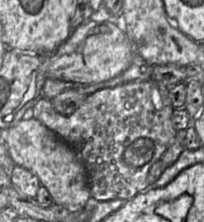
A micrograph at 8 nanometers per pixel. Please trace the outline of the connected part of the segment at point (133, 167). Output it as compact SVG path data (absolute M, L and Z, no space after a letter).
M149 80L127 83L90 94L70 116L58 113L50 99L40 97L32 108L32 116L77 152L87 171L91 198L104 202L115 199L130 200L150 187L147 180L150 168L161 160L177 134L172 124L174 110L167 87Z

